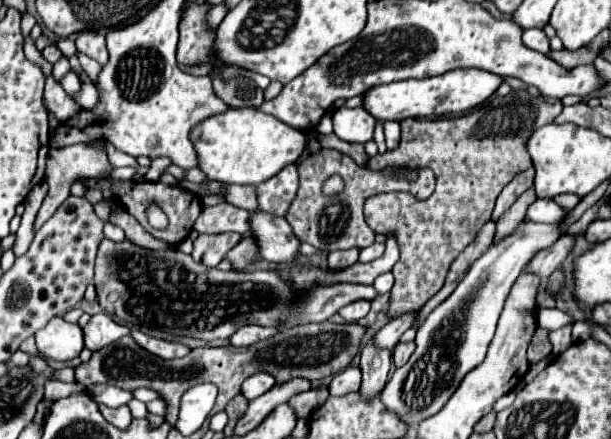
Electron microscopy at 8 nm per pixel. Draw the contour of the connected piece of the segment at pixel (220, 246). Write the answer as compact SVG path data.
M215 233L215 235L199 235L193 241L193 261L203 263L207 267L217 267L217 263L225 257L225 253L237 245L241 233Z

